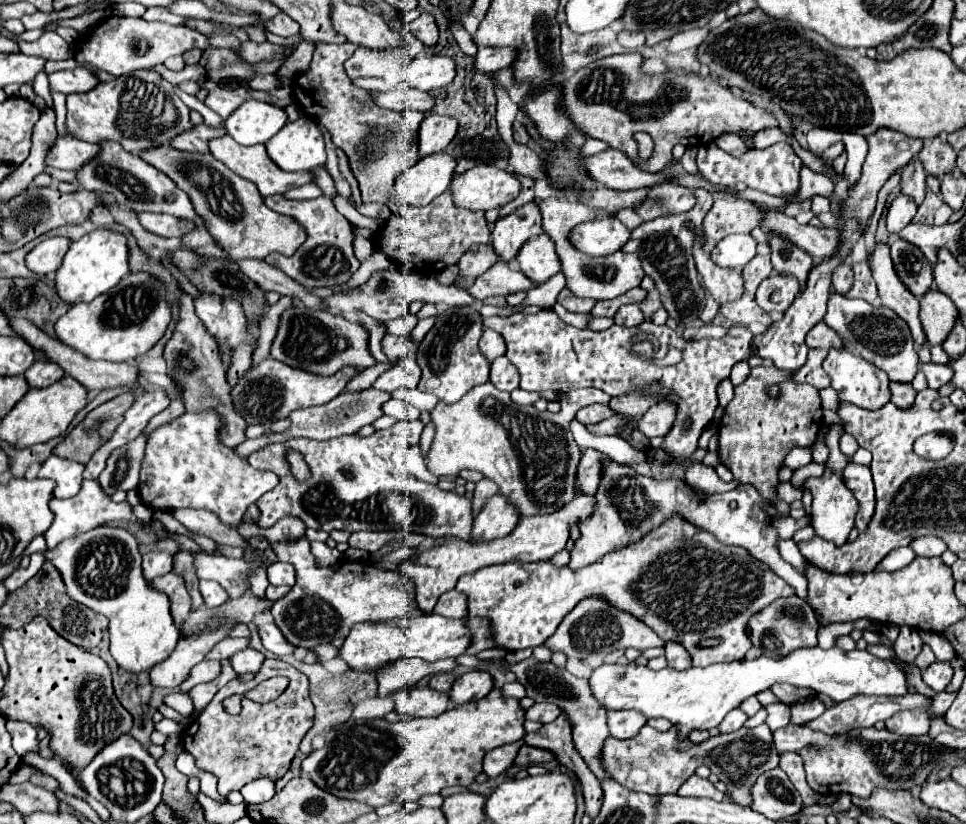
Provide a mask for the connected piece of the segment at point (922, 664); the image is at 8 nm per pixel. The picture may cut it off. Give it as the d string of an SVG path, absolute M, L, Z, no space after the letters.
M924 646L924 648L922 648L922 654L918 654L918 658L914 660L914 664L924 670L924 668L928 668L934 660L936 660L936 656L934 656L934 652L930 650L930 646Z

